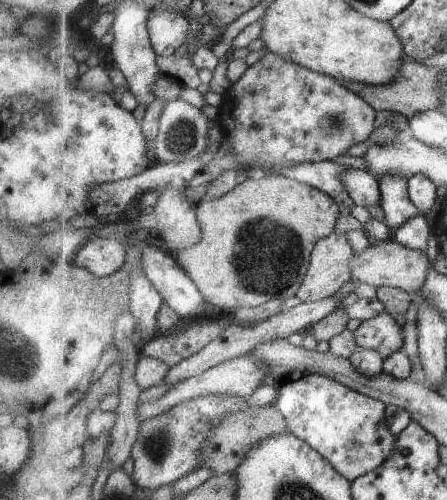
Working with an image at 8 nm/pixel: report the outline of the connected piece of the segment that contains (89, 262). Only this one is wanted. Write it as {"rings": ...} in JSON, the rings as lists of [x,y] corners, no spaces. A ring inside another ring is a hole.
{"rings":[[[91,236],[77,255],[77,265],[87,267],[90,273],[101,278],[121,271],[128,260],[125,239],[114,240]]]}

